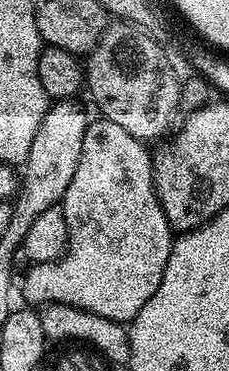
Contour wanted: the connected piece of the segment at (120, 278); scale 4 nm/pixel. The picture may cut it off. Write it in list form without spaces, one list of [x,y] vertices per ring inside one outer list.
[[[100,116],[94,118],[94,122],[92,119],[86,125],[85,135],[83,136],[83,152],[79,156],[79,168],[75,168],[75,177],[72,178],[71,185],[67,187],[63,203],[69,244],[66,246],[64,254],[57,261],[39,262],[28,267],[30,270],[29,275],[25,278],[25,298],[29,301],[26,303],[37,308],[50,304],[74,306],[80,310],[97,314],[100,318],[105,318],[109,322],[128,324],[133,321],[134,316],[139,312],[139,308],[143,308],[143,304],[147,304],[147,300],[151,300],[151,296],[155,296],[155,288],[159,288],[159,284],[163,280],[163,272],[167,268],[169,257],[173,251],[175,234],[174,231],[169,229],[169,221],[157,199],[157,189],[153,183],[153,161],[150,147],[145,147],[148,145],[142,139],[131,136],[131,132],[127,132],[120,124],[115,124],[115,120],[107,120]]]

